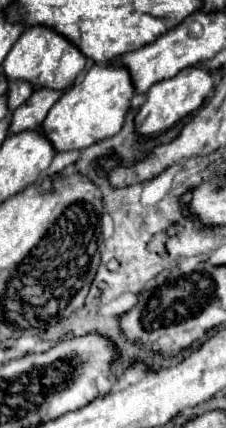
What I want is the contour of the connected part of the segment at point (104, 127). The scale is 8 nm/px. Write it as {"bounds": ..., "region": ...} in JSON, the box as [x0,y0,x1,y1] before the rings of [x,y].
{"bounds":[40,64,134,152],"region":[[[94,64],[70,90],[60,96],[40,128],[44,128],[44,136],[52,140],[52,148],[56,148],[56,152],[88,148],[94,142],[120,132],[132,96],[134,86],[126,68],[118,64]]]}

